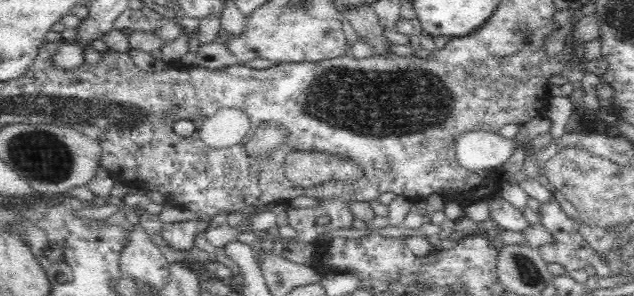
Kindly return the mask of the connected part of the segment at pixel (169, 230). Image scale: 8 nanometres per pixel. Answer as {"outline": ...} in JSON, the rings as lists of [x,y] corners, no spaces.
{"outline":[[[188,220],[188,222],[172,222],[163,224],[161,235],[166,244],[174,250],[186,251],[194,248],[194,240],[198,232],[205,234],[205,230],[210,228],[208,221]]]}

